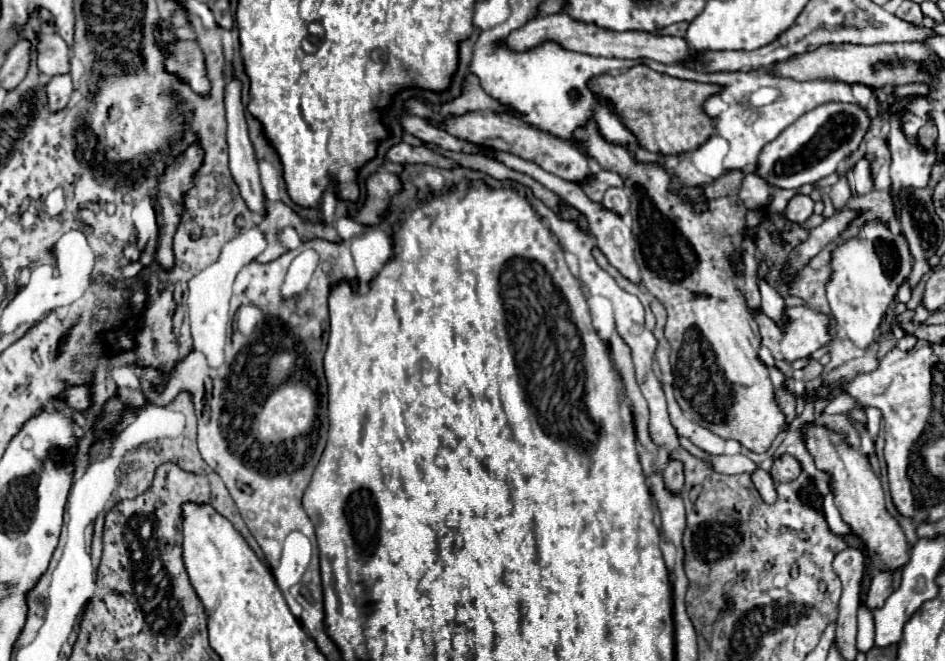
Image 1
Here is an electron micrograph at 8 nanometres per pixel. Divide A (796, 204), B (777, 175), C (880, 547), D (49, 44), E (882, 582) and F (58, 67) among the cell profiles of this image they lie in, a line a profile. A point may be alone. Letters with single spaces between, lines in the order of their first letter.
A
B
C
D F
E

